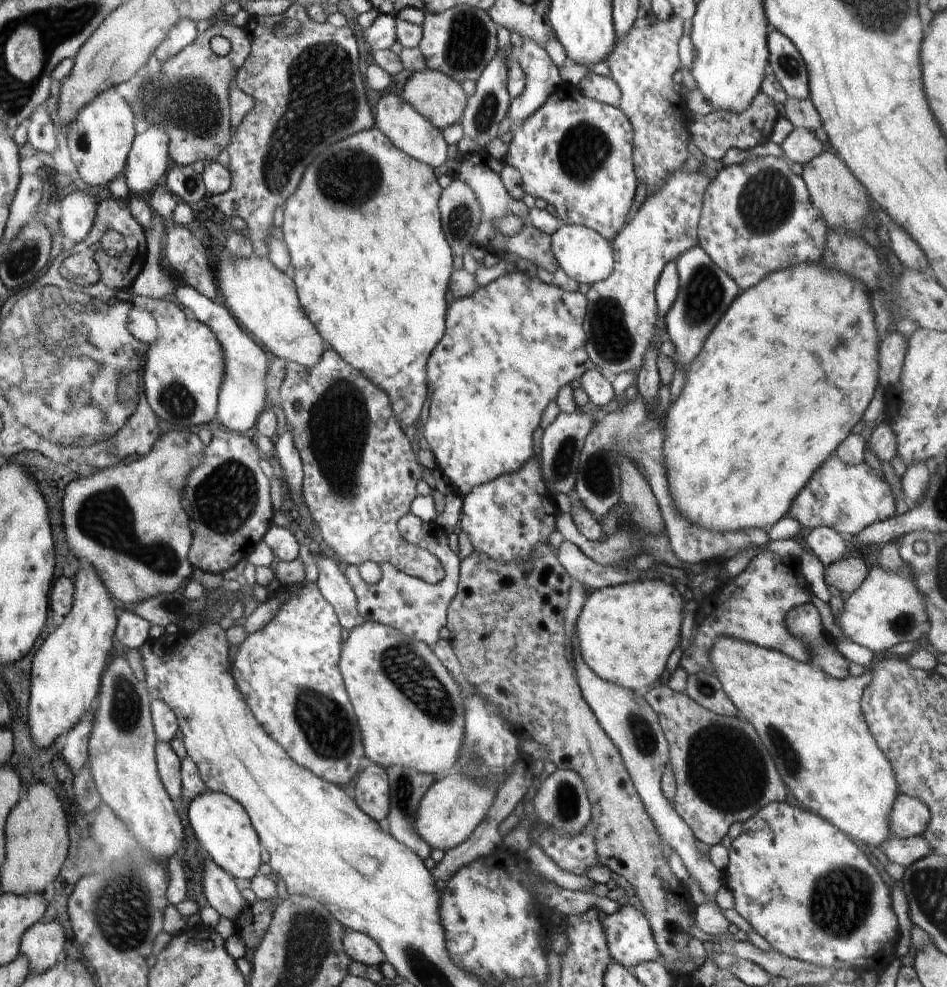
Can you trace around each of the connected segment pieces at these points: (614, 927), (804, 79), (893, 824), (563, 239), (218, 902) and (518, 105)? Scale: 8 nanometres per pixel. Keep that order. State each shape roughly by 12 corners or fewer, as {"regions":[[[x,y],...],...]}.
{"regions":[[[630,904],[600,917],[612,961],[660,959],[647,916]],[[778,30],[767,37],[772,72],[788,98],[806,100],[804,59]],[[899,793],[888,816],[890,838],[924,834],[928,806]],[[584,225],[551,234],[551,253],[577,283],[606,280],[612,243]],[[206,853],[201,884],[210,906],[232,922],[246,900],[239,882]],[[524,38],[517,55],[526,77],[508,116],[516,126],[562,84],[548,52]]]}

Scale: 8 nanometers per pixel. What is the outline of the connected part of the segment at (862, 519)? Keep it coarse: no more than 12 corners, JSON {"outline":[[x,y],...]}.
{"outline":[[830,455],[787,516],[856,536],[896,514],[867,463]]}

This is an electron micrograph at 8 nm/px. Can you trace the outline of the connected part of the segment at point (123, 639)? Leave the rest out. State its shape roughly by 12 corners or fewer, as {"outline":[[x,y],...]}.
{"outline":[[125,609],[118,618],[120,649],[138,650],[148,641],[151,623]]}

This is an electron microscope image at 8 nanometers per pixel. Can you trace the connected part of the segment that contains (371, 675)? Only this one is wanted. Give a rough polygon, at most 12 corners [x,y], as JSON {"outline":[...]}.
{"outline":[[366,621],[338,666],[365,763],[454,766],[466,700],[425,642]]}

